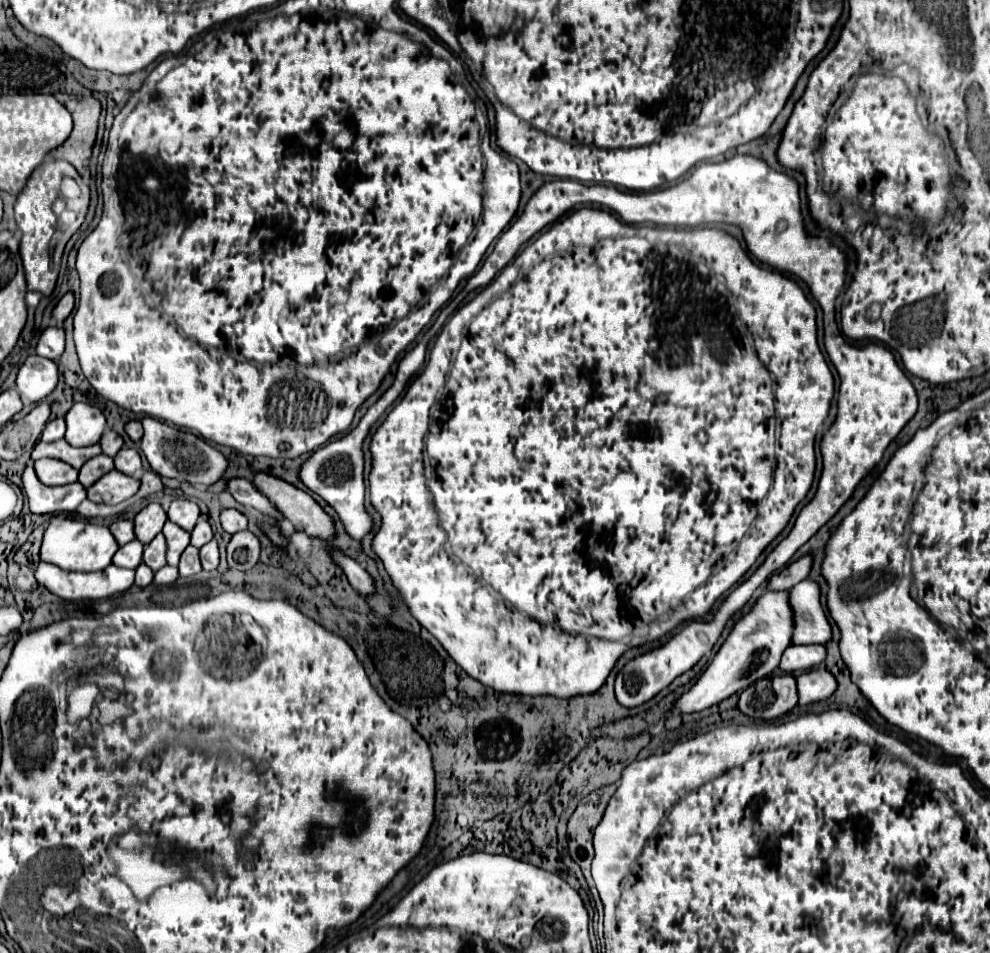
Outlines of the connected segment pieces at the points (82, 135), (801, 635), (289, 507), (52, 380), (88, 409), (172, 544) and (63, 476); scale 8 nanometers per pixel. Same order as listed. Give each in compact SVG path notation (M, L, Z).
M58 94L58 100L72 114L74 130L72 130L72 138L68 138L64 146L58 146L48 156L52 156L54 160L70 162L84 180L90 180L88 160L92 154L92 146L96 142L98 118L102 110L100 102L94 96L70 96L70 94Z
M804 580L790 590L790 602L796 614L796 634L792 644L826 644L832 638L832 624L820 602L816 580Z
M256 474L252 480L256 488L268 496L274 506L282 512L286 520L292 522L292 526L300 532L306 532L308 536L316 536L330 544L334 536L334 522L332 518L314 502L314 498L296 486L290 486L288 482L270 476L270 474Z
M28 356L26 362L20 366L18 378L18 392L28 402L36 404L44 400L58 384L58 366L56 362L42 358L42 356Z
M76 402L66 414L66 440L70 446L92 446L100 440L106 420L100 408Z
M166 522L162 534L166 536L166 544L168 544L168 552L166 552L166 560L170 566L178 566L180 554L186 550L186 546L190 544L190 532L182 530L180 526L176 526L174 522Z
M36 460L34 468L40 482L48 486L64 486L78 480L78 470L60 460Z

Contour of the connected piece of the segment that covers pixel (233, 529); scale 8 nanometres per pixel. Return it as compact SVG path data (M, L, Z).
M222 510L220 520L222 520L222 528L224 528L228 534L236 534L236 532L240 532L240 530L246 530L246 526L248 526L246 516L240 514L238 510Z

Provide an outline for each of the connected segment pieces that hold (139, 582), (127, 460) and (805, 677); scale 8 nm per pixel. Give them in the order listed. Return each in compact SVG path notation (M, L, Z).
M142 562L138 568L136 568L136 586L148 586L154 578L154 572Z
M122 448L116 456L114 456L114 464L116 470L128 474L128 476L136 476L142 470L142 462L140 462L140 454L134 448Z
M806 670L800 672L796 680L798 680L798 694L800 694L798 704L812 704L812 702L826 700L838 688L834 674L828 670Z

